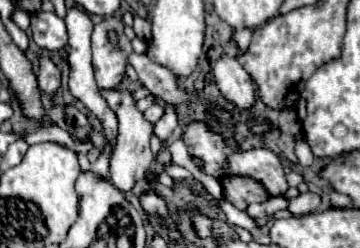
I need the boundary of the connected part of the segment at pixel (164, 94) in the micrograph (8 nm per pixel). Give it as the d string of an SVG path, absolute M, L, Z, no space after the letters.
M130 53L128 55L128 63L136 69L140 83L156 97L160 97L166 103L172 105L180 105L188 99L188 95L180 89L178 81L174 79L174 75L166 69L156 65L154 61L150 61L146 55L142 53Z

